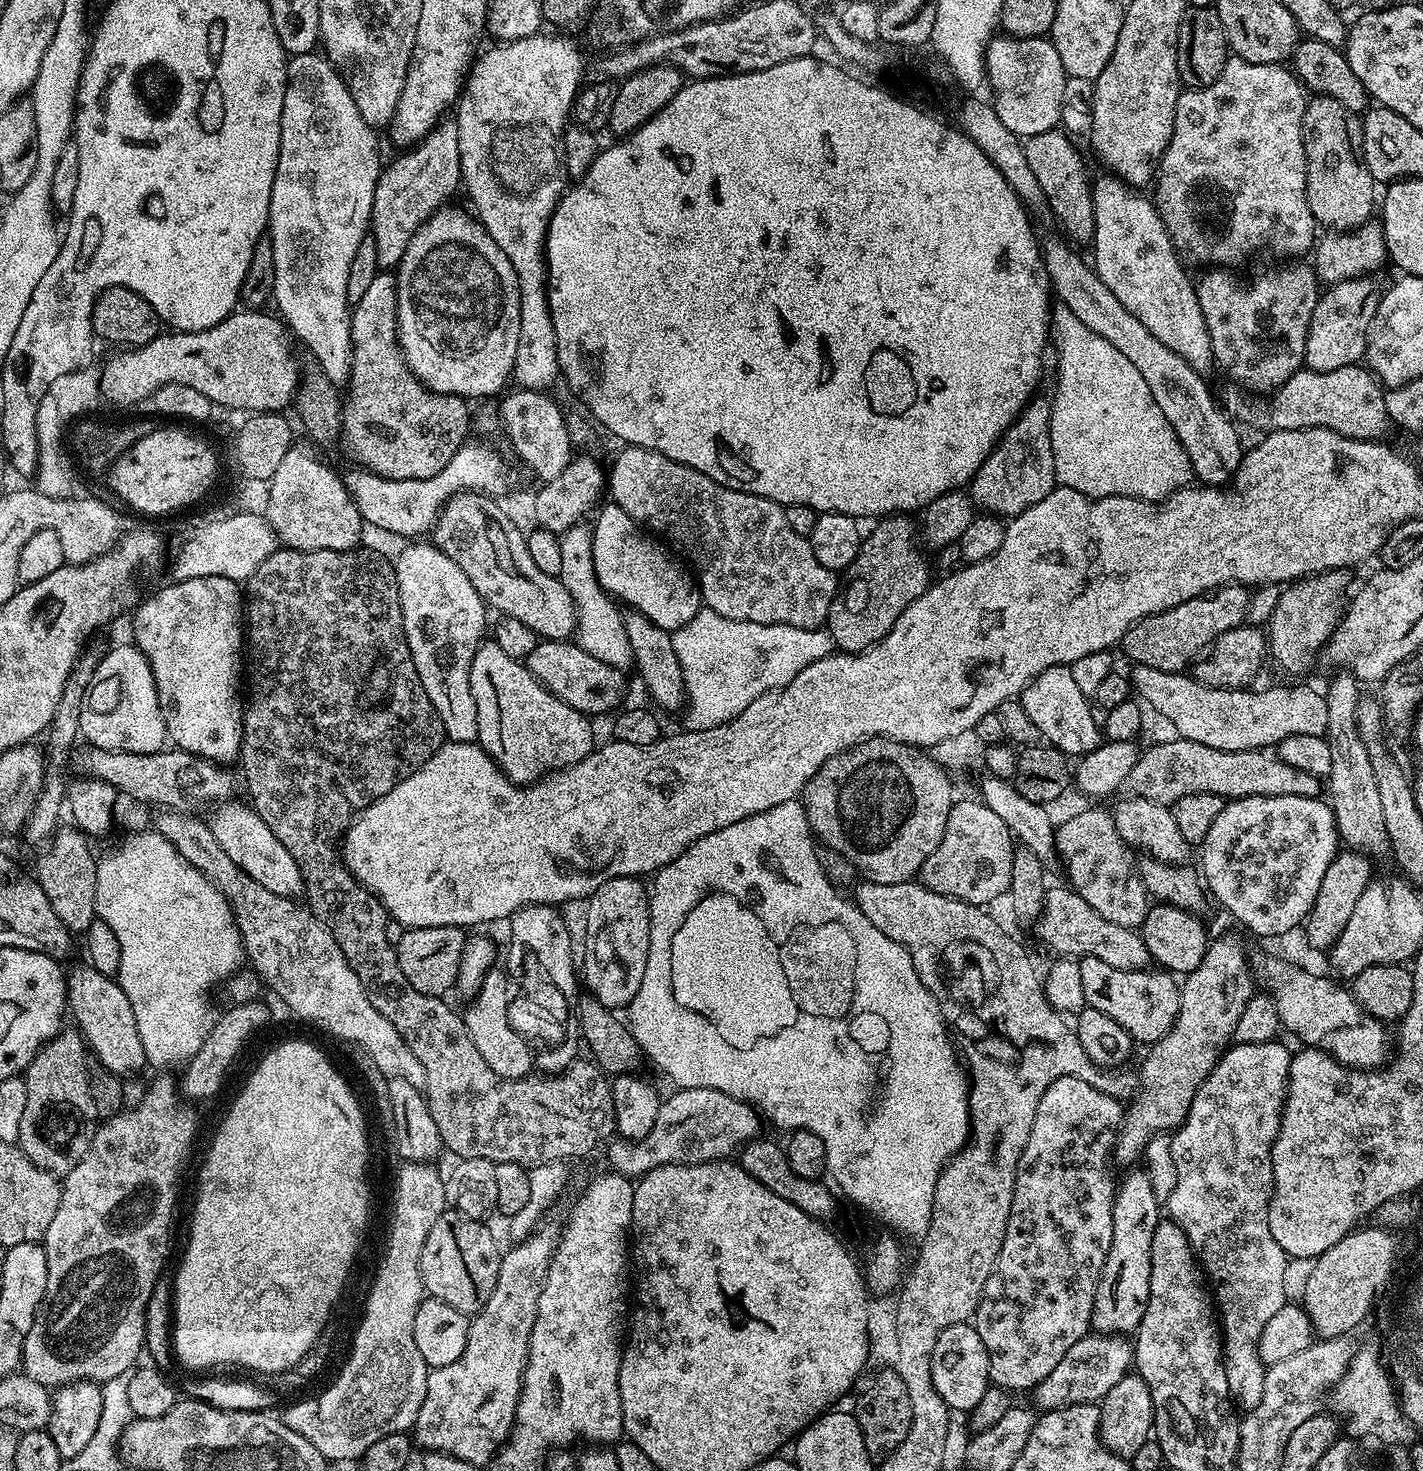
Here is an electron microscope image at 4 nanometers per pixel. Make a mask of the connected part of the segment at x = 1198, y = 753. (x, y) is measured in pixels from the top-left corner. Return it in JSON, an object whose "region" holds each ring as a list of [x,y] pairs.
{"region":[[[1171,739],[1141,751],[1138,762],[1134,762],[1134,770],[1130,770],[1128,775],[1126,788],[1131,795],[1169,806],[1178,802],[1178,798],[1193,796],[1195,792],[1225,798],[1321,795],[1321,777],[1298,770],[1278,758],[1272,757],[1271,760],[1263,751],[1227,752],[1202,746],[1202,742]]]}

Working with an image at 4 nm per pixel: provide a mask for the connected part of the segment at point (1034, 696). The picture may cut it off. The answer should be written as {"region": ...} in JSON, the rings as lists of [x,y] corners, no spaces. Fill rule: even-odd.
{"region":[[[1059,664],[1042,670],[1042,674],[1035,676],[1024,687],[1018,699],[1022,706],[1026,706],[1026,714],[1030,714],[1034,726],[1038,726],[1041,737],[1065,756],[1079,758],[1101,744],[1102,728],[1098,720],[1096,722],[1092,717],[1093,705],[1074,682],[1074,674],[1069,665]]]}

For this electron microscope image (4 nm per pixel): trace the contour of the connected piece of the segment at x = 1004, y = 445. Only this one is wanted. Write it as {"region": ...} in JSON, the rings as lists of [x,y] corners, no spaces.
{"region":[[[1033,398],[1024,411],[1017,416],[1004,435],[996,442],[992,453],[971,478],[970,495],[972,503],[981,513],[1011,518],[1038,506],[1046,494],[1057,486],[1054,470],[1054,450],[1050,442],[1049,418],[1052,406],[1047,399]]]}

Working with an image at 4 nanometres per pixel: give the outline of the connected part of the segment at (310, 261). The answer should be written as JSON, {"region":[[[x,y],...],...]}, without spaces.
{"region":[[[307,52],[287,61],[282,138],[266,229],[274,250],[272,295],[289,333],[308,347],[307,355],[315,358],[329,382],[344,386],[352,369],[346,278],[358,242],[370,232],[374,190],[382,171],[377,133],[362,118],[345,79],[326,56]]]}

